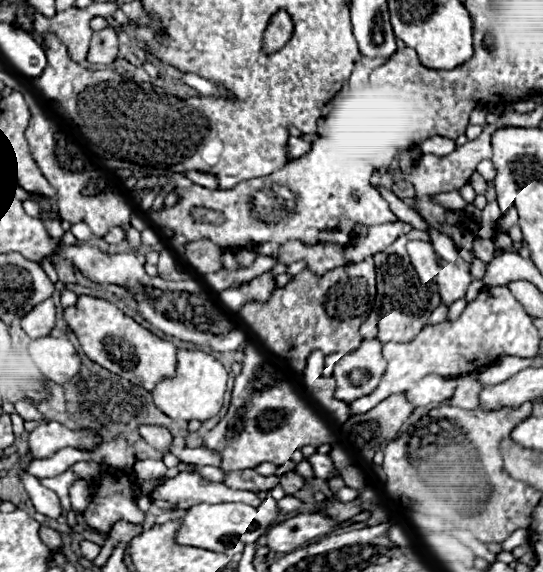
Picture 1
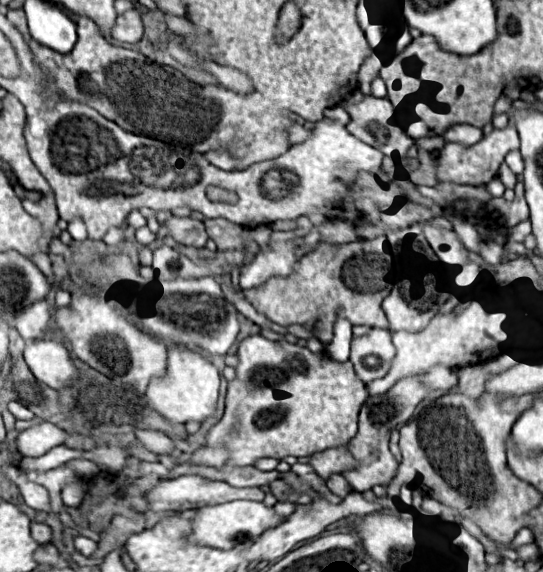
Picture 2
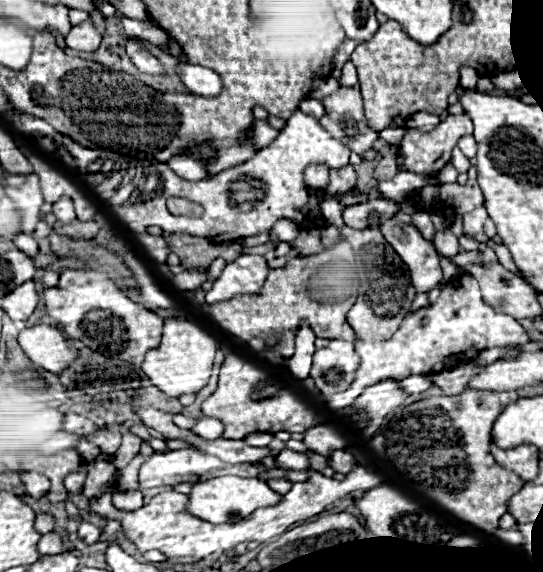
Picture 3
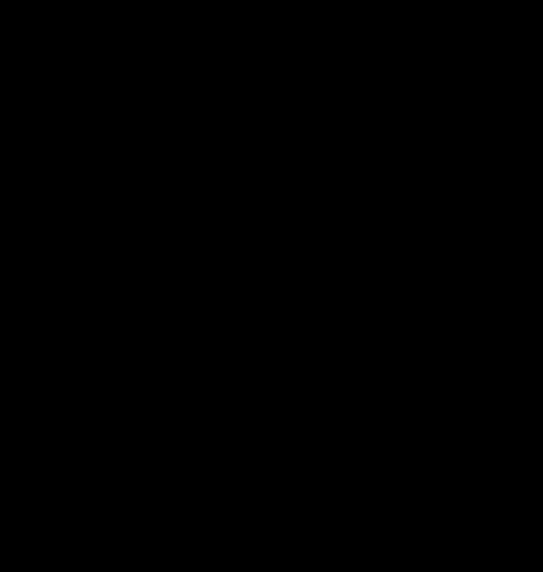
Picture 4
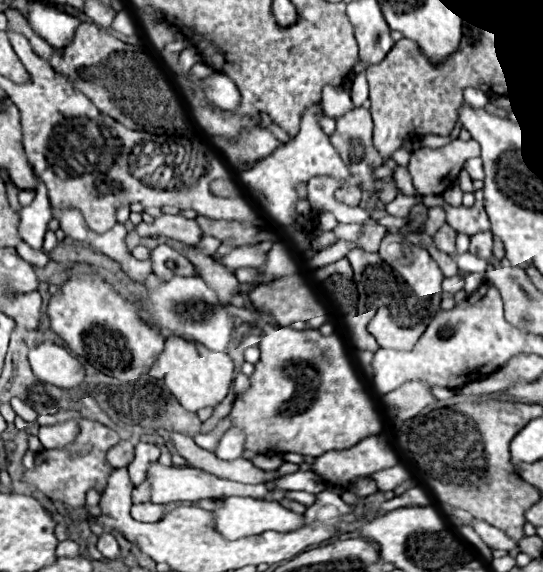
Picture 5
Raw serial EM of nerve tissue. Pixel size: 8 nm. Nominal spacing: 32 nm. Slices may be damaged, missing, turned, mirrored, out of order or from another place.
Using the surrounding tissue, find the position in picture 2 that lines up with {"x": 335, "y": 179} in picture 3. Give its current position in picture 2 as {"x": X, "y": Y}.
{"x": 366, "y": 177}

